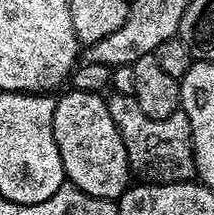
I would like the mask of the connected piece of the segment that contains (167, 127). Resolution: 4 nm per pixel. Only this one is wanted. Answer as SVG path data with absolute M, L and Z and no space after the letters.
M129 93L109 94L106 106L112 111L112 119L118 125L120 139L124 139L124 151L128 151L130 172L139 182L167 185L177 181L194 181L194 140L188 123L188 115L181 111L168 115L168 119L148 119L140 111L140 103Z

